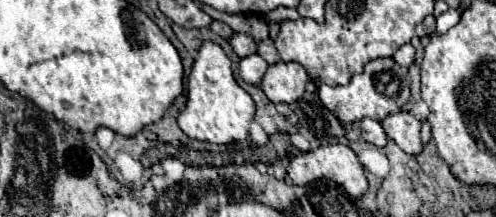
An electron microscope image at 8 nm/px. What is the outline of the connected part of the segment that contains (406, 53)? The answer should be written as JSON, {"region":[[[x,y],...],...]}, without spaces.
{"region":[[[404,44],[404,46],[400,46],[398,50],[396,50],[396,54],[392,56],[400,66],[404,66],[404,68],[408,68],[408,66],[412,66],[414,64],[414,58],[416,58],[416,48],[412,46],[412,44]]]}

